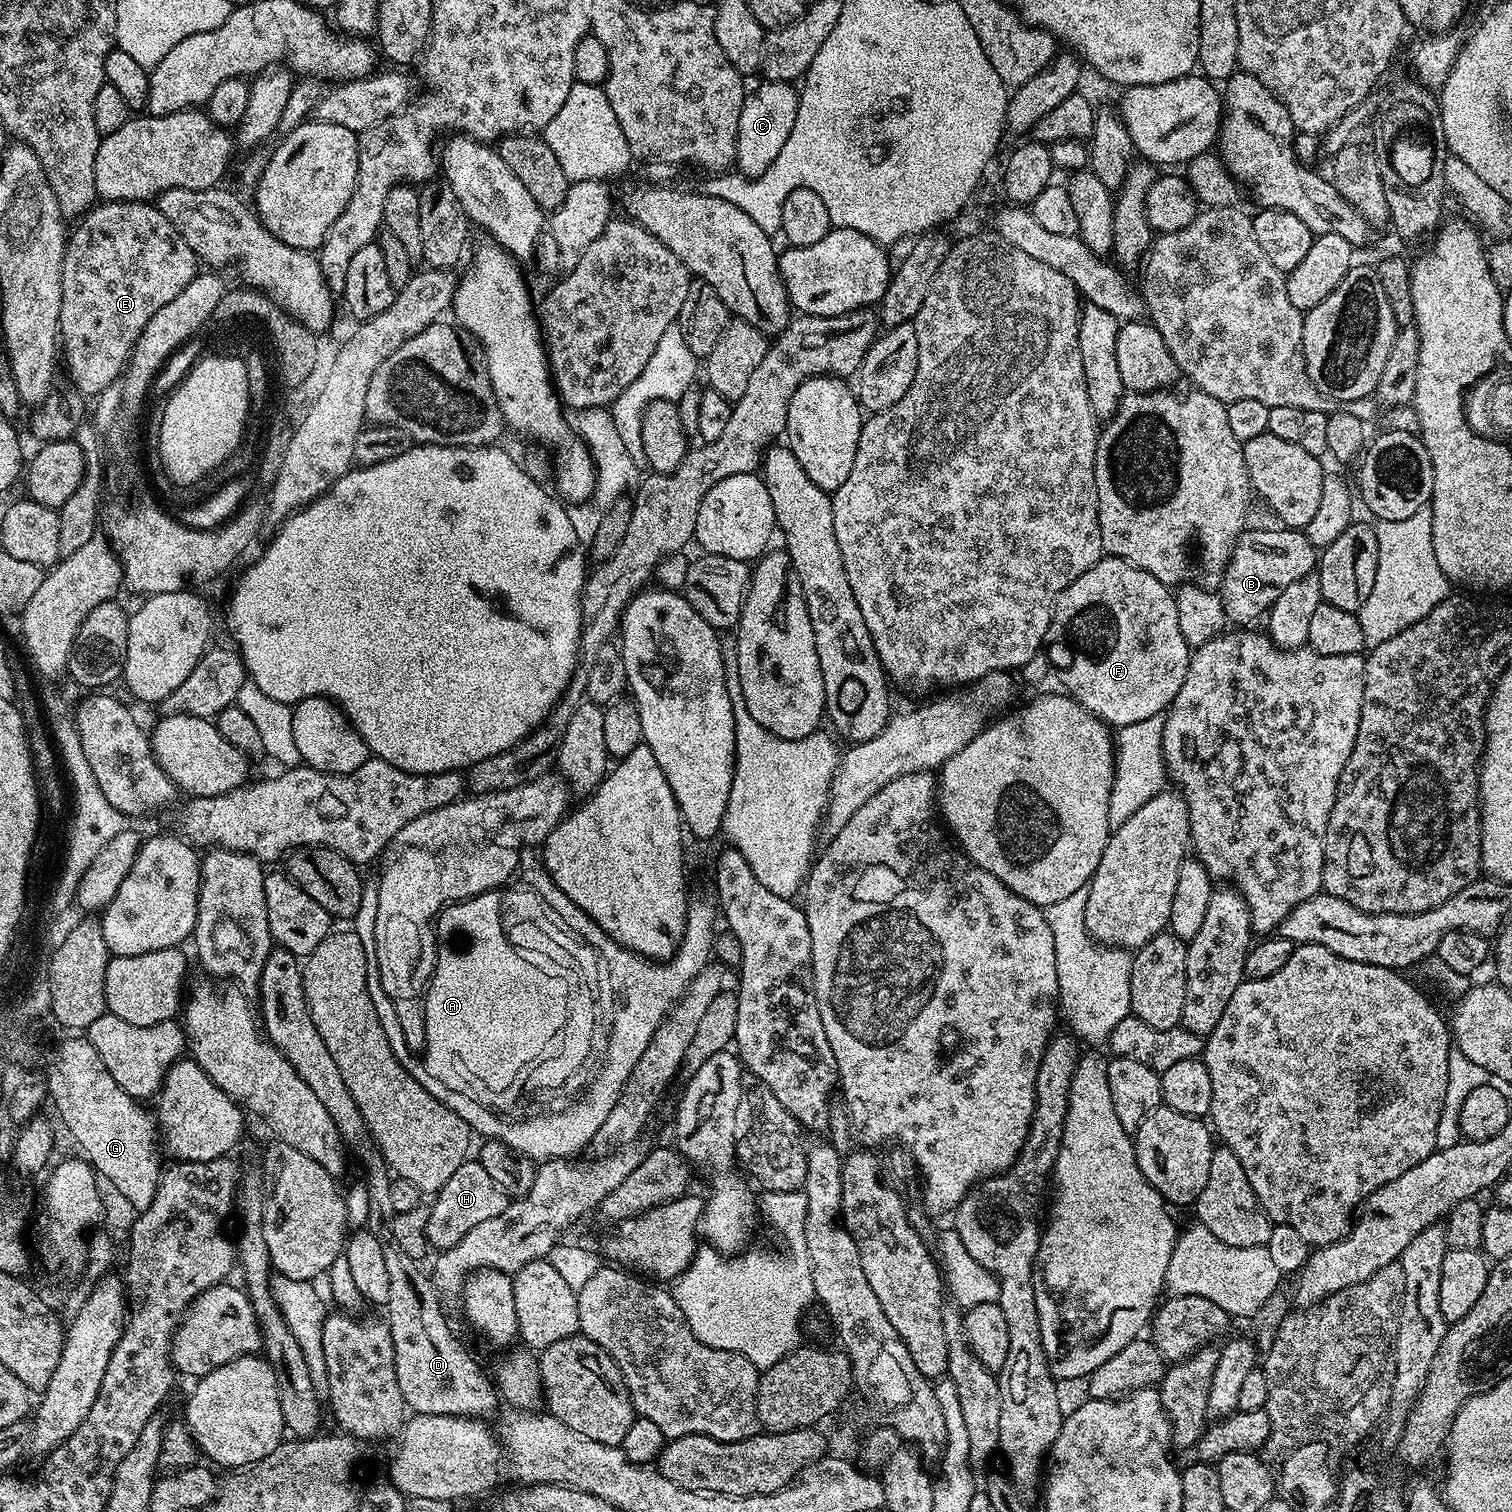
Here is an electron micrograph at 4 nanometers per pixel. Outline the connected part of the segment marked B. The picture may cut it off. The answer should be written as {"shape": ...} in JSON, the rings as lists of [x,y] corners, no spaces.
{"shape":[[[1283,526],[1245,530],[1232,547],[1232,556],[1218,589],[1225,621],[1232,626],[1252,626],[1298,578],[1313,575],[1318,563],[1318,552],[1300,530]]]}

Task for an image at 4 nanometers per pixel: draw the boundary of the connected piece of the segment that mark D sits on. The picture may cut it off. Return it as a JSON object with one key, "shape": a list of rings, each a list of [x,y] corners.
{"shape":[[[395,1244],[384,1247],[387,1273],[390,1279],[390,1300],[386,1305],[386,1323],[391,1330],[391,1340],[395,1348],[395,1366],[398,1370],[398,1386],[402,1389],[405,1405],[413,1413],[421,1416],[467,1416],[469,1418],[489,1418],[496,1412],[498,1389],[486,1373],[480,1369],[465,1346],[452,1332],[442,1314],[440,1294],[431,1277],[420,1268],[416,1260],[410,1258]]]}

